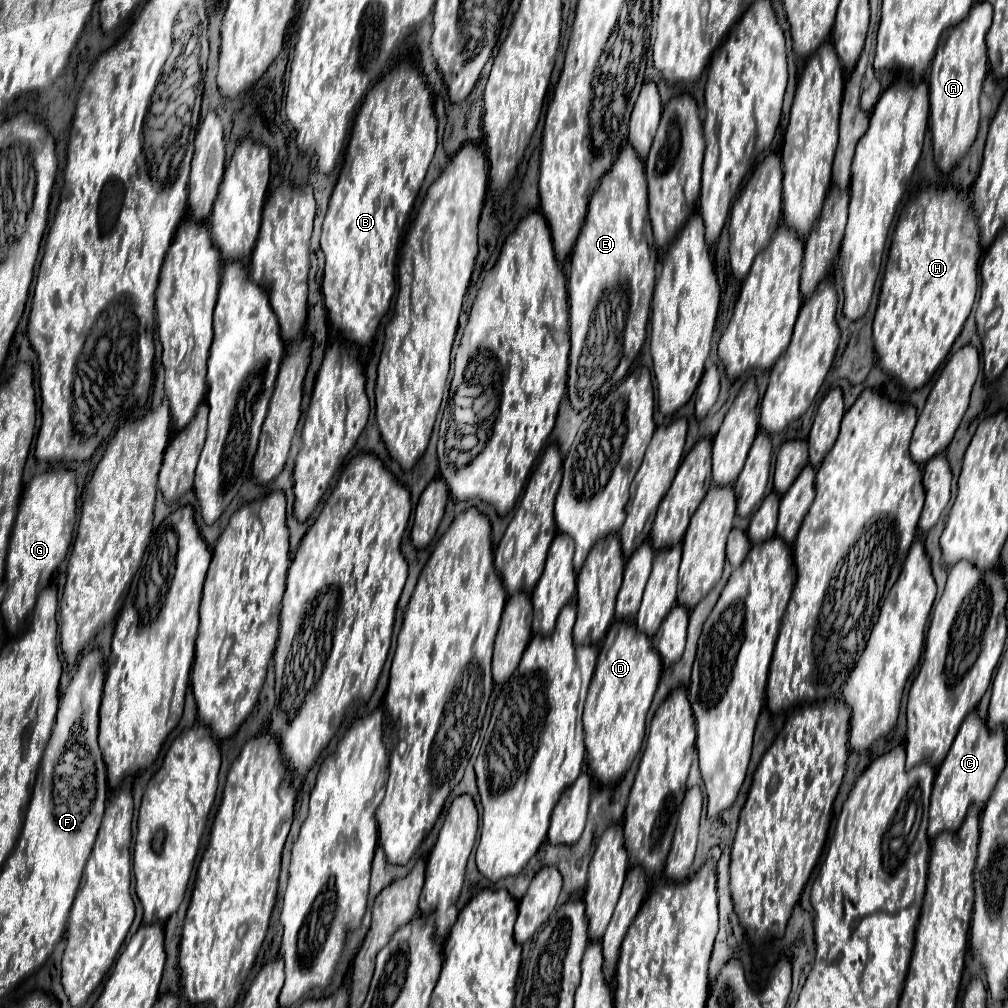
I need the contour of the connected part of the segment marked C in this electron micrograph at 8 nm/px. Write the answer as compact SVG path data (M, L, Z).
M970 712L966 720L962 722L958 736L944 758L940 770L934 780L934 790L930 798L930 824L928 824L928 836L936 838L944 830L956 830L964 822L964 816L972 804L984 806L988 802L988 796L992 794L992 788L996 786L996 780L1000 778L1000 772L1006 766L1006 732L1004 728L998 728L996 732L990 732L982 720L978 720L976 712Z

